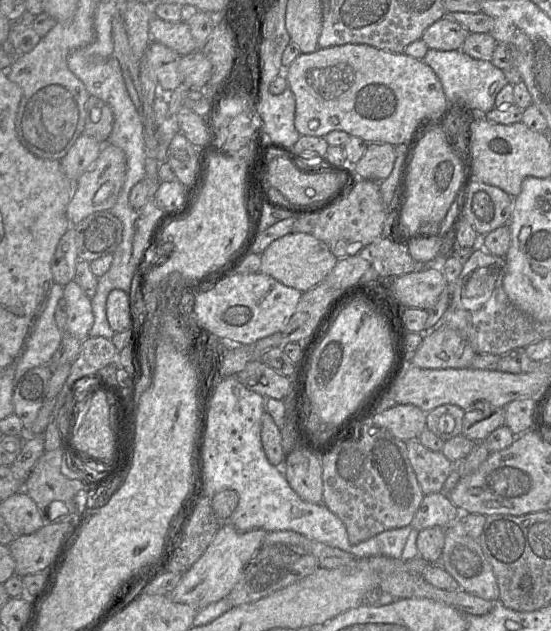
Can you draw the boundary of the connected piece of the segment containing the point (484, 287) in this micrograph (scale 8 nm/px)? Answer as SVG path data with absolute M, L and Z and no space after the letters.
M476 268L468 274L466 286L461 287L462 304L465 309L477 310L489 298L495 281L497 268Z

